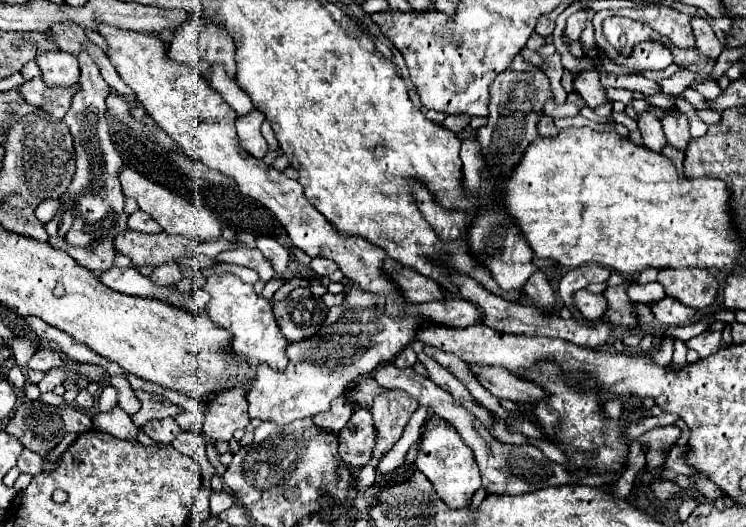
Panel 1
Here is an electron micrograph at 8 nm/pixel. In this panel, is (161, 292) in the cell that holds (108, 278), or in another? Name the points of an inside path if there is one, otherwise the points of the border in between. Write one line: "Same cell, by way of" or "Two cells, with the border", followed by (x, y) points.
Same cell, by way of (115, 285)

